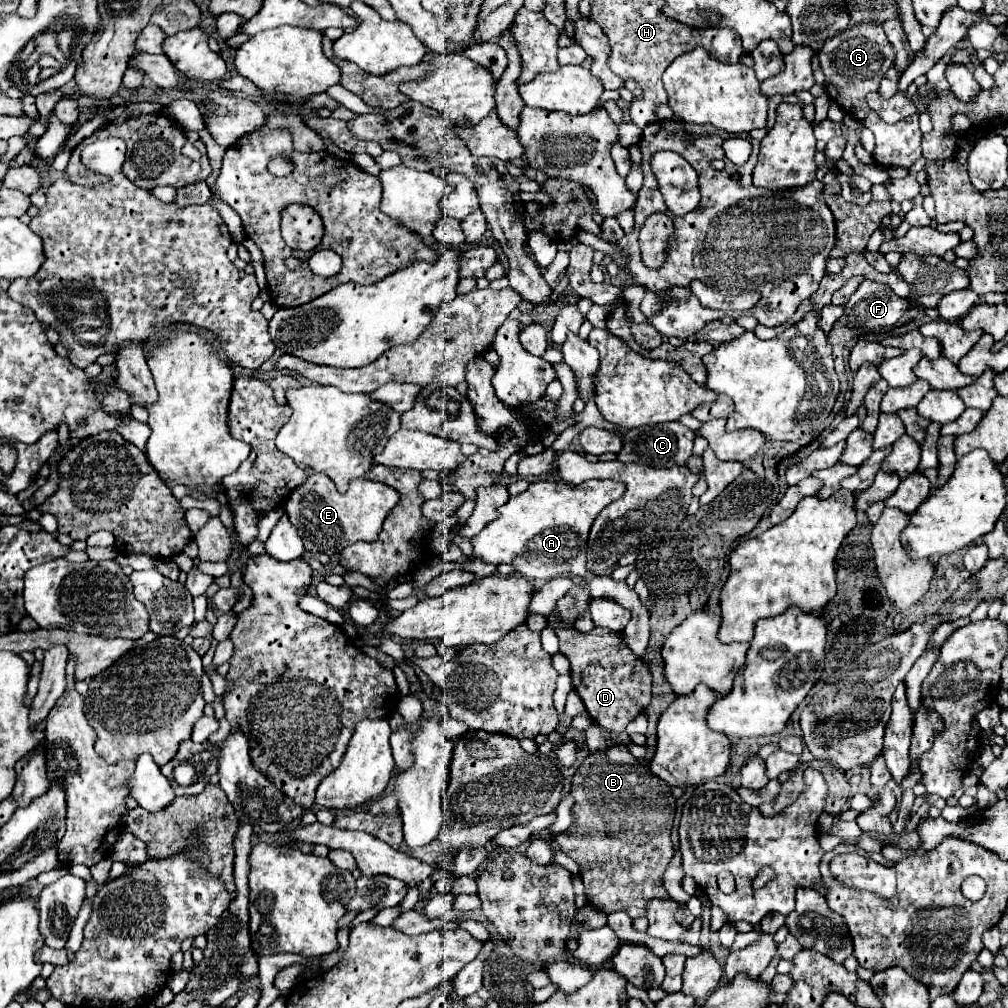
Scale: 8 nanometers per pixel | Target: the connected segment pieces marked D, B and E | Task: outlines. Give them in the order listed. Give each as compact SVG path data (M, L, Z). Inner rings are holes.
M595 627L591 633L579 633L577 629L557 629L559 637L559 653L563 653L571 661L571 675L575 691L581 695L585 709L593 717L593 721L603 727L609 733L621 733L637 717L639 711L643 711L651 701L651 675L647 671L647 665L633 655L633 651L625 645L623 637L619 633L613 633L609 629Z
M611 745L605 751L589 753L579 763L569 793L575 799L575 823L567 831L555 833L553 841L557 841L559 847L579 865L587 901L605 915L613 911L625 911L633 919L643 917L653 897L667 895L661 877L673 857L671 827L675 815L675 799L671 795L671 787L653 775L647 765L637 761L625 745Z
M315 473L291 493L285 511L289 521L297 527L305 549L335 557L345 545L355 541L375 541L387 513L397 505L397 501L399 493L393 487L377 483L369 477L353 479L347 493L341 495L325 473Z

